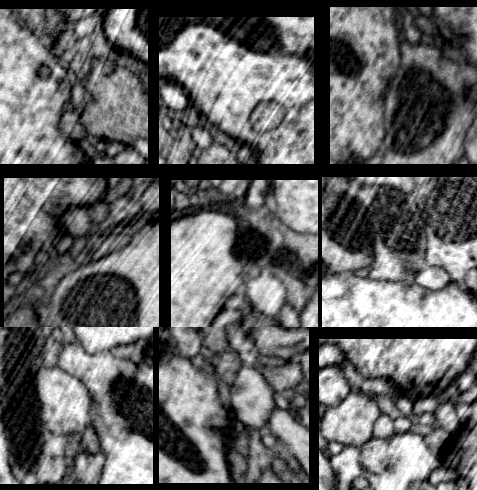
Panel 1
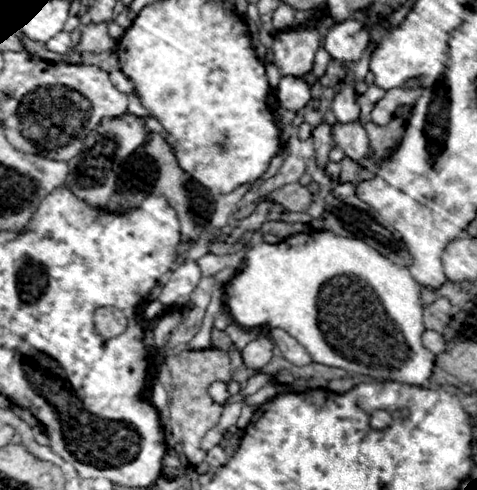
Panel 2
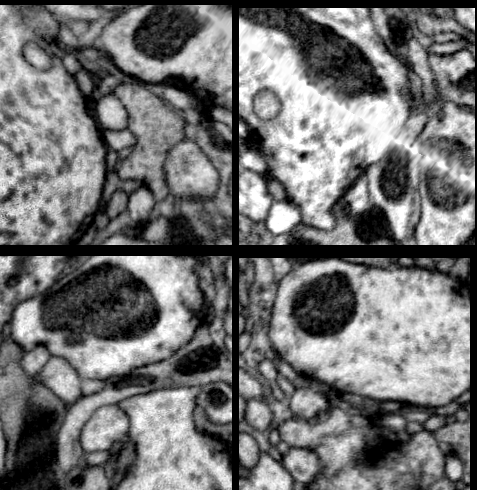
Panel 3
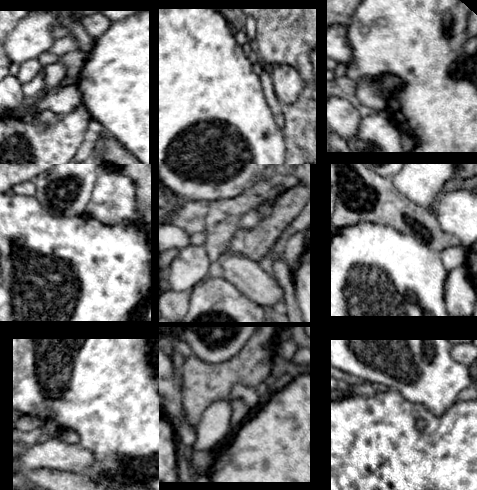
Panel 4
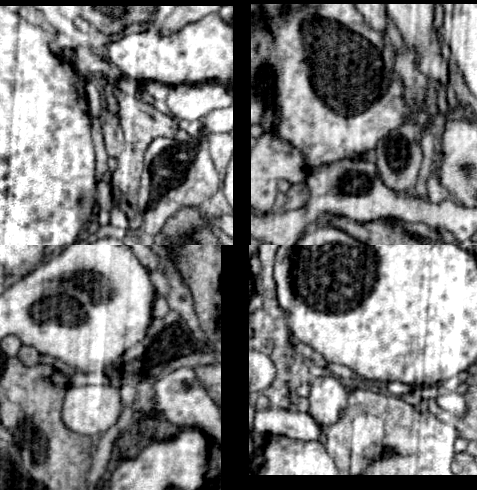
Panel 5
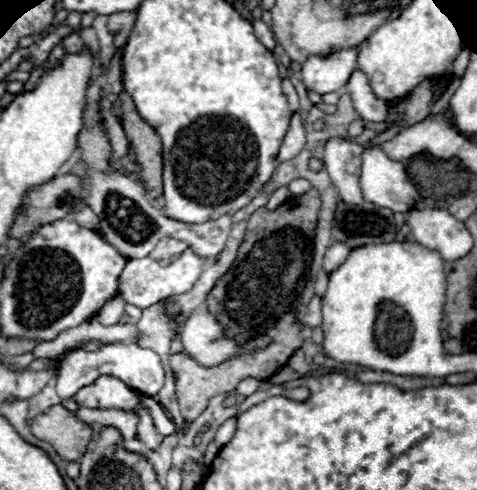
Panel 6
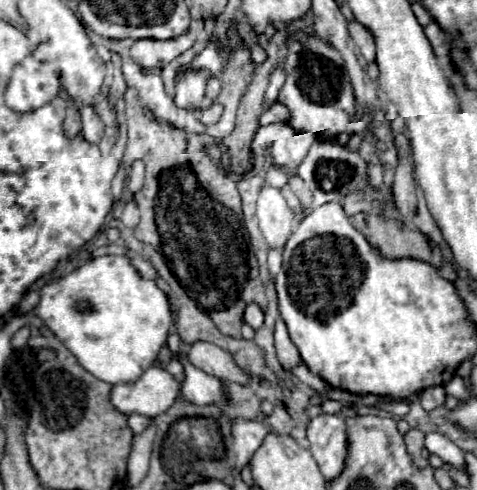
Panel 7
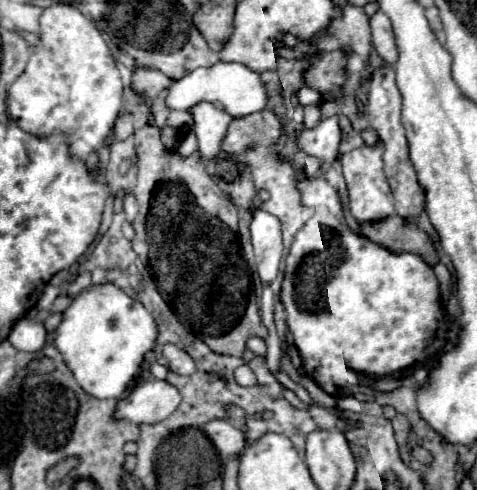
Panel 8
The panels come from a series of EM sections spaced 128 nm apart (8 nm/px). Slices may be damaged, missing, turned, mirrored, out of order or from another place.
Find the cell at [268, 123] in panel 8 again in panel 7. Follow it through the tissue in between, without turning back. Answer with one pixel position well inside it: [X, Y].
[302, 191]

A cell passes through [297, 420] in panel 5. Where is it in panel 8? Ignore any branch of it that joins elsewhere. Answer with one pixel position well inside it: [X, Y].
[231, 441]

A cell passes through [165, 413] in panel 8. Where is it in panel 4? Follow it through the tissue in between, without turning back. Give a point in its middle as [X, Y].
[466, 214]

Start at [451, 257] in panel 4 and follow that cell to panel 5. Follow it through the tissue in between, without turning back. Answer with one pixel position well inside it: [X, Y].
[76, 380]

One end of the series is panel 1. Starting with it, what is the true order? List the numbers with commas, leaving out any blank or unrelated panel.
1, 2, 3, 4, 5, 6, 7, 8

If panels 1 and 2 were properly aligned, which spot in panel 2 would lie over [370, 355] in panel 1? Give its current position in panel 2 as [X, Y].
[238, 83]

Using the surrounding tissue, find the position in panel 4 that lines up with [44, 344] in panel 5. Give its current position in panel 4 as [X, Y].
[442, 302]

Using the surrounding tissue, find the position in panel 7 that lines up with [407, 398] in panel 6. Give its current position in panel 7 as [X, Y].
[16, 278]

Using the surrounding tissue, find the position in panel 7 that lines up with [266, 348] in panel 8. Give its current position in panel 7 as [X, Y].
[268, 334]

